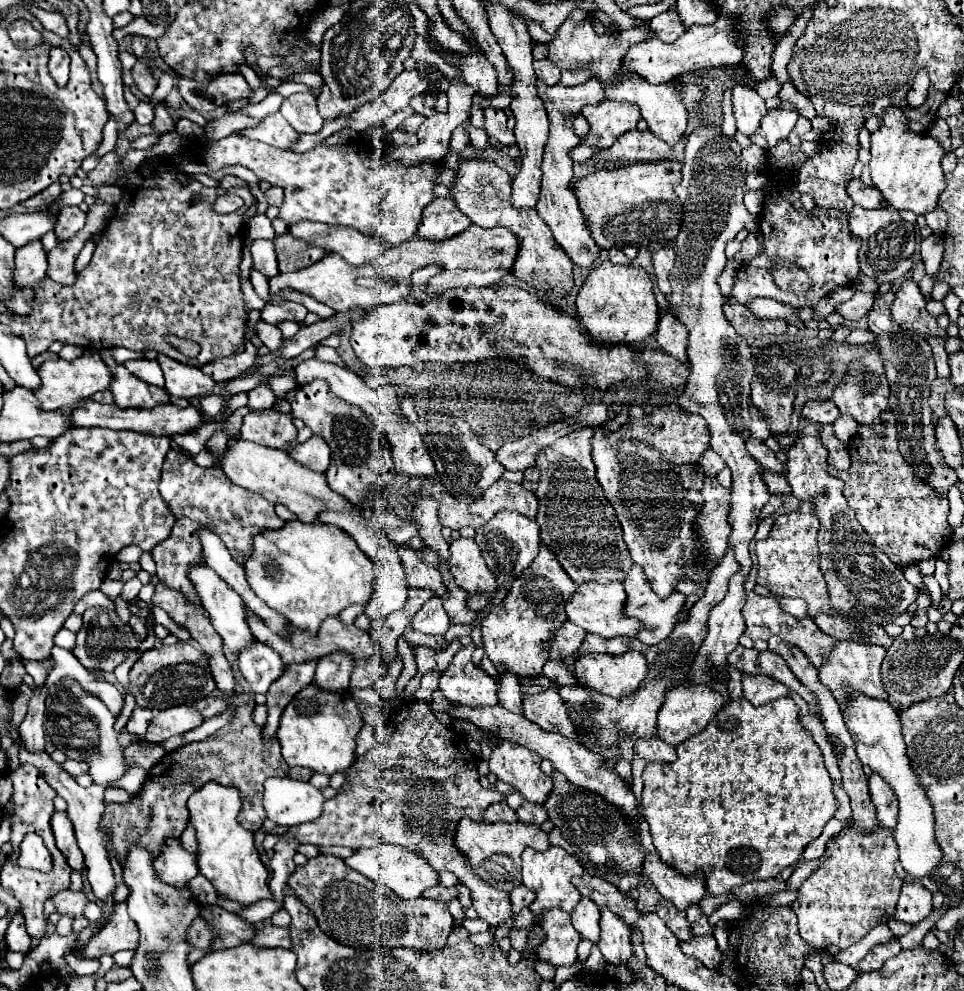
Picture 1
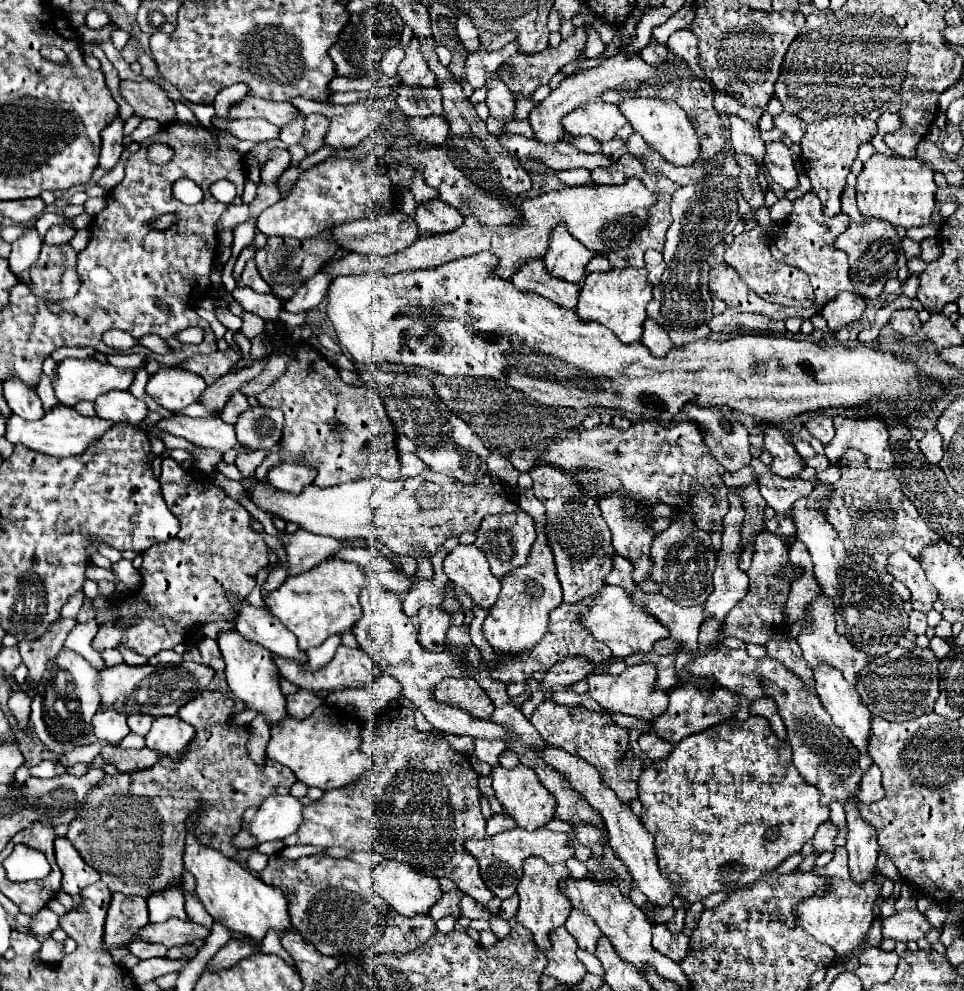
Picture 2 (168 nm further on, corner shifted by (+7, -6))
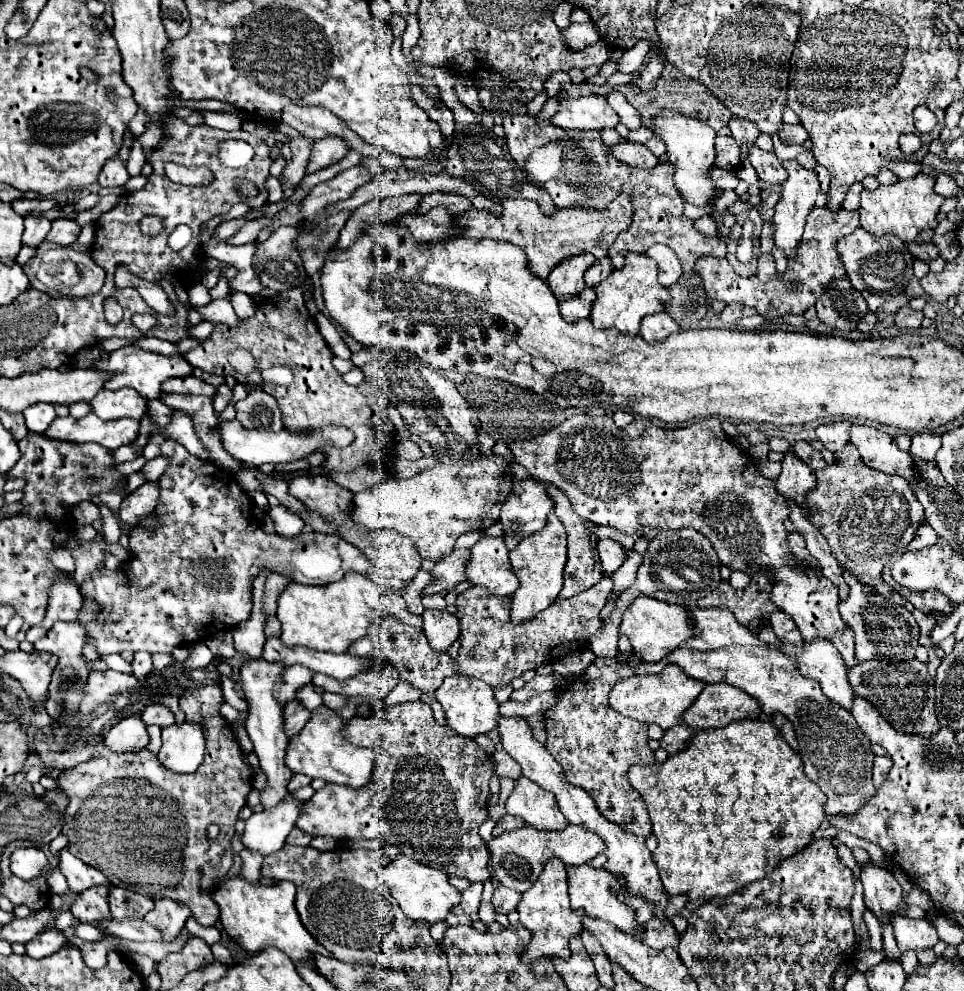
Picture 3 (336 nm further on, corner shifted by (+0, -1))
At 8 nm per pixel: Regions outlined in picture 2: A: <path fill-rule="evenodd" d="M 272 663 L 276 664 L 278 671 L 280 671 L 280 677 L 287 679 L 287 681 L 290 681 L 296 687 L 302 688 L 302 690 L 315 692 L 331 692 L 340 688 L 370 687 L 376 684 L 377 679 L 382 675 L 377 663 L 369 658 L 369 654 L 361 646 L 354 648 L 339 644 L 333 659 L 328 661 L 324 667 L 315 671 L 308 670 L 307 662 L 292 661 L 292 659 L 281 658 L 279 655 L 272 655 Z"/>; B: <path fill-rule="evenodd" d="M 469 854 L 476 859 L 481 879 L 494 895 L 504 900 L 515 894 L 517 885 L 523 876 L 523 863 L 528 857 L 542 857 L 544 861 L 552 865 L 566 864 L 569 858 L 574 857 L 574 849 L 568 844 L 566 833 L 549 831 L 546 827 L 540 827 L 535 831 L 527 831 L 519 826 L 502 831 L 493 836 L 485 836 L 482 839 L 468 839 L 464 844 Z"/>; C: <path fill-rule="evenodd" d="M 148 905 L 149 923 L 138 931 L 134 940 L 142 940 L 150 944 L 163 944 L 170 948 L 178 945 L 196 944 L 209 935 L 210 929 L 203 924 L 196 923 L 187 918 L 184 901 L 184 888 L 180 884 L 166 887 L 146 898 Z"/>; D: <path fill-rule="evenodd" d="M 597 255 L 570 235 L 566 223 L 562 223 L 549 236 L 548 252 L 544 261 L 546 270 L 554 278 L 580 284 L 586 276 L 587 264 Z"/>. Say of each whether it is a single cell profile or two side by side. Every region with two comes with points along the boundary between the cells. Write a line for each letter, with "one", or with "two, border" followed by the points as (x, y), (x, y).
A: one
B: one
C: two, border (186, 918), (169, 917), (164, 921), (149, 922)
D: one

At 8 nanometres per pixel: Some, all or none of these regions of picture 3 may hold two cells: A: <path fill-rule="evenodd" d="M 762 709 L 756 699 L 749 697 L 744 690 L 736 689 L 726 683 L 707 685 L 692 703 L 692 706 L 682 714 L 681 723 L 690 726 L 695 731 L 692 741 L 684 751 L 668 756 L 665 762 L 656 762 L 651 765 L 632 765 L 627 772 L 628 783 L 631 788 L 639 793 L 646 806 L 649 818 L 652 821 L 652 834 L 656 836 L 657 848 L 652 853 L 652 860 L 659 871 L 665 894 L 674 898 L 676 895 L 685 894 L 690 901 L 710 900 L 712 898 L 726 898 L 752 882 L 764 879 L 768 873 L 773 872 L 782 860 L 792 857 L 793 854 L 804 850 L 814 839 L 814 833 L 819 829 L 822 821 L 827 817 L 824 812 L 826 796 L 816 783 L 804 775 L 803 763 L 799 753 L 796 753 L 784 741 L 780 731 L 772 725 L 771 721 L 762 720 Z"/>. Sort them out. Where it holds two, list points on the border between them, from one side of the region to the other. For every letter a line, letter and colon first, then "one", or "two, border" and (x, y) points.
A: two, border (759, 718), (737, 719), (720, 727), (708, 727), (695, 731)

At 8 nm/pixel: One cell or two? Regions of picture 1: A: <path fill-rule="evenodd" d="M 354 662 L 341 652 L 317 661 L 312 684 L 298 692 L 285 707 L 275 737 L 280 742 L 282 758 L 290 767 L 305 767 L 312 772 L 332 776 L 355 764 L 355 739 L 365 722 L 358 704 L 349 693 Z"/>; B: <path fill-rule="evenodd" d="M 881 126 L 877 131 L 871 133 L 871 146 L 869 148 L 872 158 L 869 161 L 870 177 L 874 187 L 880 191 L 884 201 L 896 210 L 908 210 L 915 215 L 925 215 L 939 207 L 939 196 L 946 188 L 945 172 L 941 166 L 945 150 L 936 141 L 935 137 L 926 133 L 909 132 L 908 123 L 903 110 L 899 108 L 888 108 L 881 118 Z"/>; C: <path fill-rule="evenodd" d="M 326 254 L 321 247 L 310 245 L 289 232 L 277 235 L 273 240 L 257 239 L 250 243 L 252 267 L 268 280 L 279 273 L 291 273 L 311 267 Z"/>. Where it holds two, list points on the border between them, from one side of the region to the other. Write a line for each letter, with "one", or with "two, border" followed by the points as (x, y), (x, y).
A: two, border (312, 684), (327, 691), (348, 690)
B: one
C: two, border (273, 240), (272, 247), (279, 272)

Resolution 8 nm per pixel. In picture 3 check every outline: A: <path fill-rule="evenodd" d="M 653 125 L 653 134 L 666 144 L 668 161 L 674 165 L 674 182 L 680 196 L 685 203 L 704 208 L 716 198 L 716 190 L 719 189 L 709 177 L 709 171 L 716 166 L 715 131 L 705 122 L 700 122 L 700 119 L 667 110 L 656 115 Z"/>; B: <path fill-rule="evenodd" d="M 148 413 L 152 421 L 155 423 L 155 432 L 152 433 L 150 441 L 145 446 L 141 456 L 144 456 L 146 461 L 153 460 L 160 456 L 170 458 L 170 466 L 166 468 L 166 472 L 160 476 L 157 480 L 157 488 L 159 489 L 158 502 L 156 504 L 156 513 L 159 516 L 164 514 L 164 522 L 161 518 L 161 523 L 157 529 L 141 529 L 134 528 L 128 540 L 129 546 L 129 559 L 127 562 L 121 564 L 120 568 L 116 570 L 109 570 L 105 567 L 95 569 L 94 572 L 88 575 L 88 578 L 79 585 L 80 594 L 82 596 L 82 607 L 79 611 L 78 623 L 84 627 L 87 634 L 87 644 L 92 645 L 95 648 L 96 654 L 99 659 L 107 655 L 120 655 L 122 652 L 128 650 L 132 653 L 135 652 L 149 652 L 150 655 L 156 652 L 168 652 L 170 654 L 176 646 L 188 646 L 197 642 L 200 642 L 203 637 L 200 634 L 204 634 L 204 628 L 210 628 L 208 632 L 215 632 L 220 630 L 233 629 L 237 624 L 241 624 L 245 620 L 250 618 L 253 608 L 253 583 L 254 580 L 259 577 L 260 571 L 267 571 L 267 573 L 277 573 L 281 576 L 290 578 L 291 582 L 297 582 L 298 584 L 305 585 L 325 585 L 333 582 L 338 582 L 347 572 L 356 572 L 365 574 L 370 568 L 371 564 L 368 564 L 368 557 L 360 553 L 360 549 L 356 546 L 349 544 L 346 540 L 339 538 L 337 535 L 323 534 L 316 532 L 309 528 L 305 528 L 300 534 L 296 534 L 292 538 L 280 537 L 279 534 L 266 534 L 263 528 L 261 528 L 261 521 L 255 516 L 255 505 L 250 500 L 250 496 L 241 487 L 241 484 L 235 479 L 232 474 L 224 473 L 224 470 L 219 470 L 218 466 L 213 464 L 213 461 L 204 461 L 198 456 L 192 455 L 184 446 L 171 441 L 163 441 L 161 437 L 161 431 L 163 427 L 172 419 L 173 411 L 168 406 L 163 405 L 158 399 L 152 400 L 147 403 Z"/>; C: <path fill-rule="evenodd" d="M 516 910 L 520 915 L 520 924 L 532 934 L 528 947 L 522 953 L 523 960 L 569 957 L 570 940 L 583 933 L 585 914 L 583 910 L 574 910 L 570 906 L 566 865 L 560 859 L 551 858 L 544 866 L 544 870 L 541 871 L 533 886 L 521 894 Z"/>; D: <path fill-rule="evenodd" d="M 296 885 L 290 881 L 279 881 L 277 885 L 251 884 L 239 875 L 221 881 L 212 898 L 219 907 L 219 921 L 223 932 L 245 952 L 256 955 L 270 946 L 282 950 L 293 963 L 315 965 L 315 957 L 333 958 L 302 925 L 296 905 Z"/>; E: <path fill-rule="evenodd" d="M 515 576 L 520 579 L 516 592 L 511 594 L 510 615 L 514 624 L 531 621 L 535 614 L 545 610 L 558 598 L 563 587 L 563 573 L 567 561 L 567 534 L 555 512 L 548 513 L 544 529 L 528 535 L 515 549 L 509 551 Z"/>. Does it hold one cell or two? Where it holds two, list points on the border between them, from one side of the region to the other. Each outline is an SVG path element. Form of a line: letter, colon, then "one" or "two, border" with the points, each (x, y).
A: one
B: one
C: one
D: one
E: one

